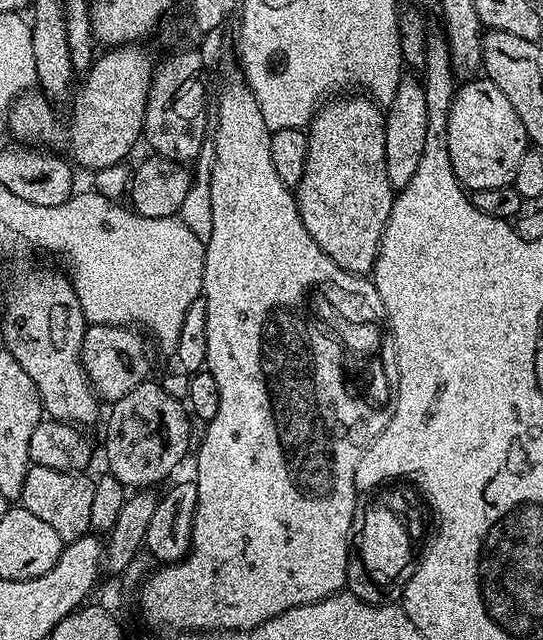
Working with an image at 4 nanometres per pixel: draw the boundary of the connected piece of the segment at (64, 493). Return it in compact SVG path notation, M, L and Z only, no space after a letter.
M41 464L29 467L28 473L26 474L26 482L22 486L22 494L20 495L19 503L26 510L30 510L30 514L35 514L38 518L42 518L42 522L47 522L50 527L54 529L58 534L58 538L65 542L71 542L82 538L83 536L89 535L90 532L90 505L94 502L94 490L96 489L96 480L93 477L84 476L88 474L81 474L79 471L73 470L71 472L60 472L56 468L47 468Z

